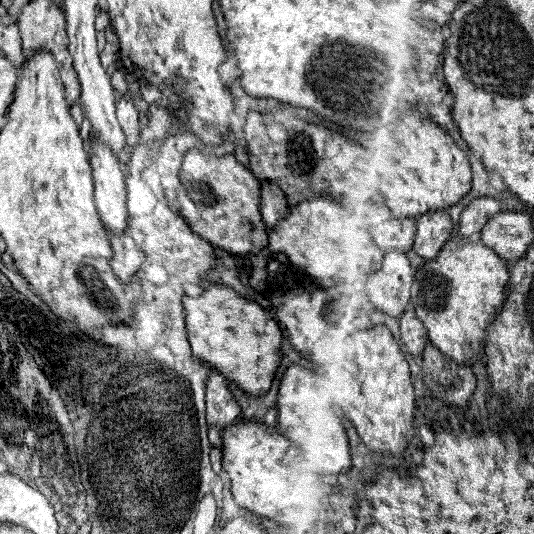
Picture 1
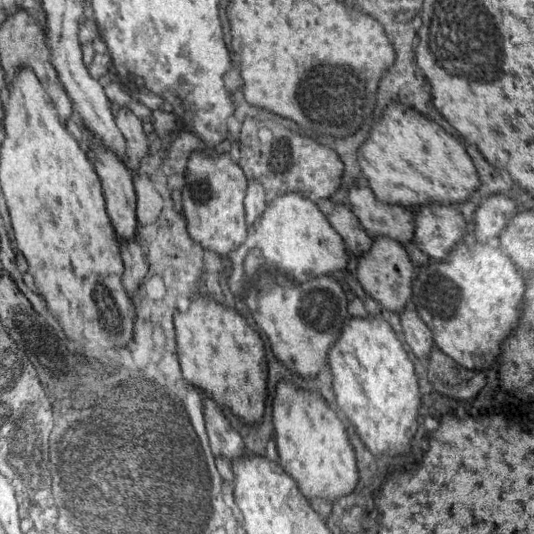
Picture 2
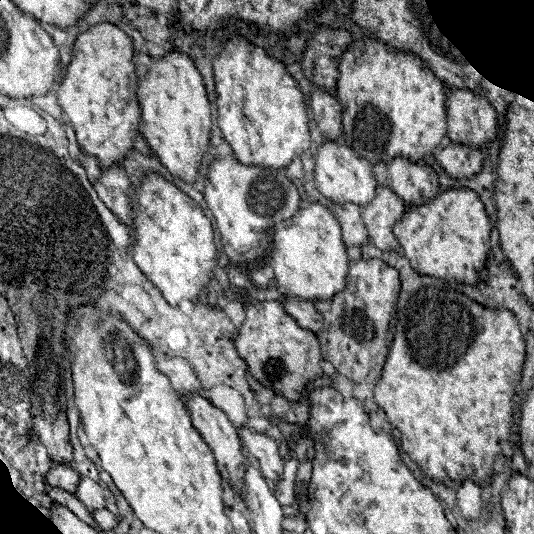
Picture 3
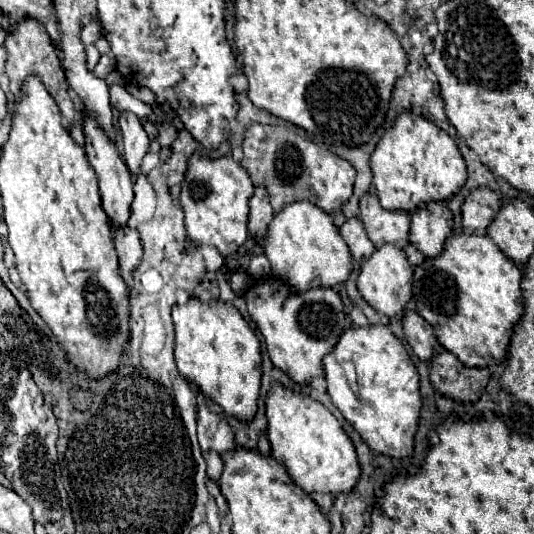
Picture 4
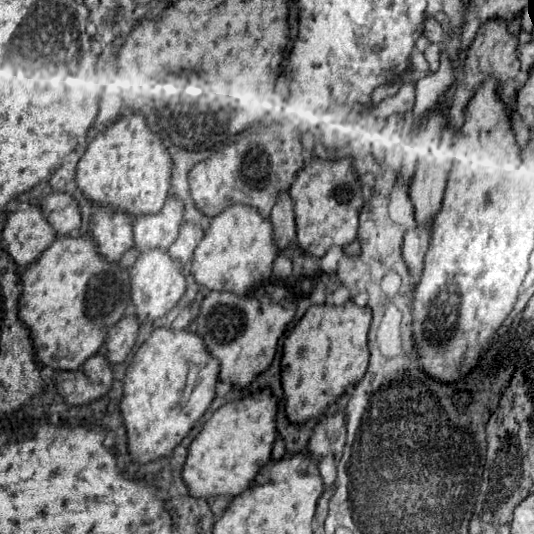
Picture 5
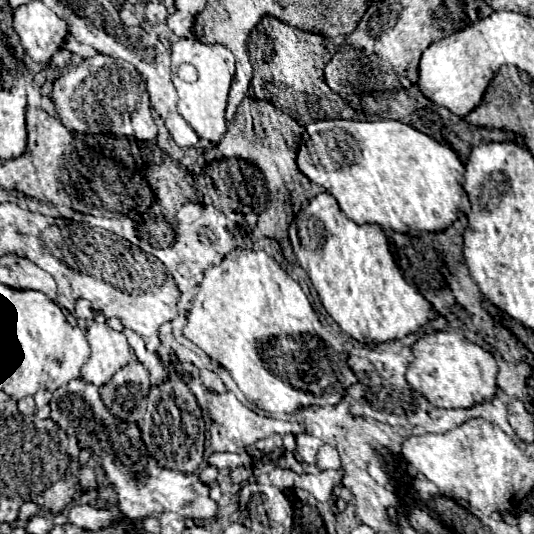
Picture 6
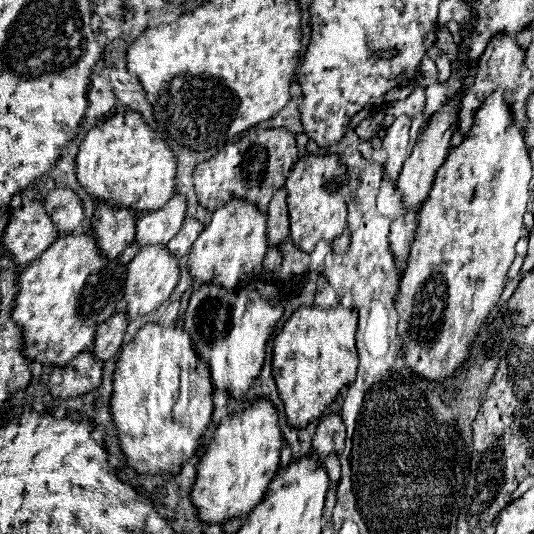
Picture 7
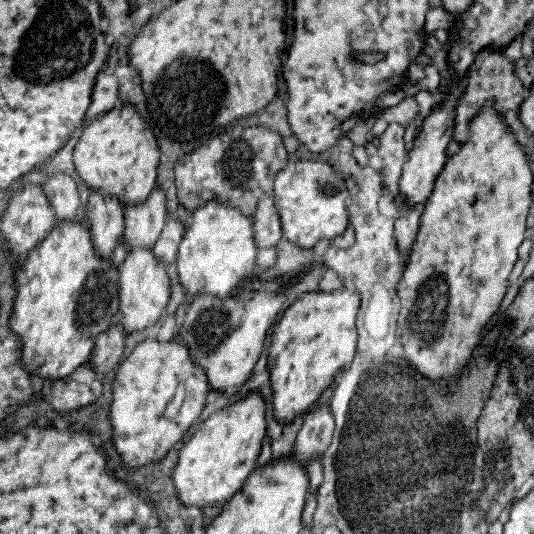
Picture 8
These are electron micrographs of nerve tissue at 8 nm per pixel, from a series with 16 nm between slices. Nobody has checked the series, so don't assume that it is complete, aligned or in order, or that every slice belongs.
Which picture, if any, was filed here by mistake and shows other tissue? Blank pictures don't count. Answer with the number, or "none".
6

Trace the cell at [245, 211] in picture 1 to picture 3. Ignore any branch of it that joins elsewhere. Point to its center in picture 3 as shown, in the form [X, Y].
[282, 355]

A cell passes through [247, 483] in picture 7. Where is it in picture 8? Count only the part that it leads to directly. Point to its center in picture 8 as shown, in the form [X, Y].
[226, 450]

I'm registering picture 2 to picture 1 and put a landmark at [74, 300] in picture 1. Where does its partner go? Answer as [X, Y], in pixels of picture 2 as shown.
[87, 321]

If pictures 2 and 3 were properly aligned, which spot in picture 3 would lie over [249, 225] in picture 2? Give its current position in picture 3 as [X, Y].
[286, 306]

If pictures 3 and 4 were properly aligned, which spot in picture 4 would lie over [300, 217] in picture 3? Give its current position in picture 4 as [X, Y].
[325, 279]

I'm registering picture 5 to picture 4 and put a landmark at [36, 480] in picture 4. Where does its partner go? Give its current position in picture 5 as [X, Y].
[507, 482]

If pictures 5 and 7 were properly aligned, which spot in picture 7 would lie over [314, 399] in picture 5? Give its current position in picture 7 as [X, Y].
[311, 400]

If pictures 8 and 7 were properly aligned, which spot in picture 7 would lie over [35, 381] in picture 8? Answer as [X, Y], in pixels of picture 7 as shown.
[34, 368]

